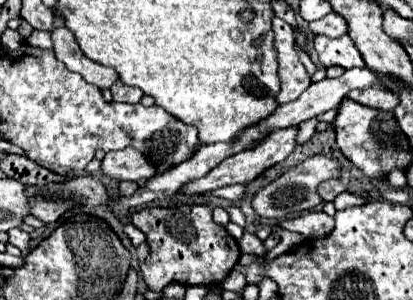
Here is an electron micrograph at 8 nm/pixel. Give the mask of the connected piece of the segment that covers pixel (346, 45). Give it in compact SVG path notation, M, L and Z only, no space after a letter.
M348 34L340 38L328 38L328 36L316 36L314 48L318 52L318 58L324 66L342 66L342 68L362 68L364 60L362 54L358 54L358 48L350 40Z

